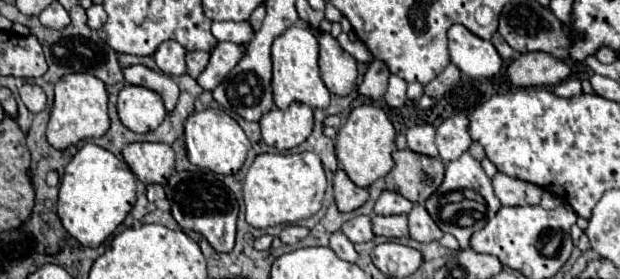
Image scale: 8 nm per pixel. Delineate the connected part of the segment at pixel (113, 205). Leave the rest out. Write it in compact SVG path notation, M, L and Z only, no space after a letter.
M85 144L65 168L59 186L57 215L65 230L75 240L79 240L83 246L97 248L117 230L117 226L131 212L135 204L135 190L137 180L123 160L101 146Z

